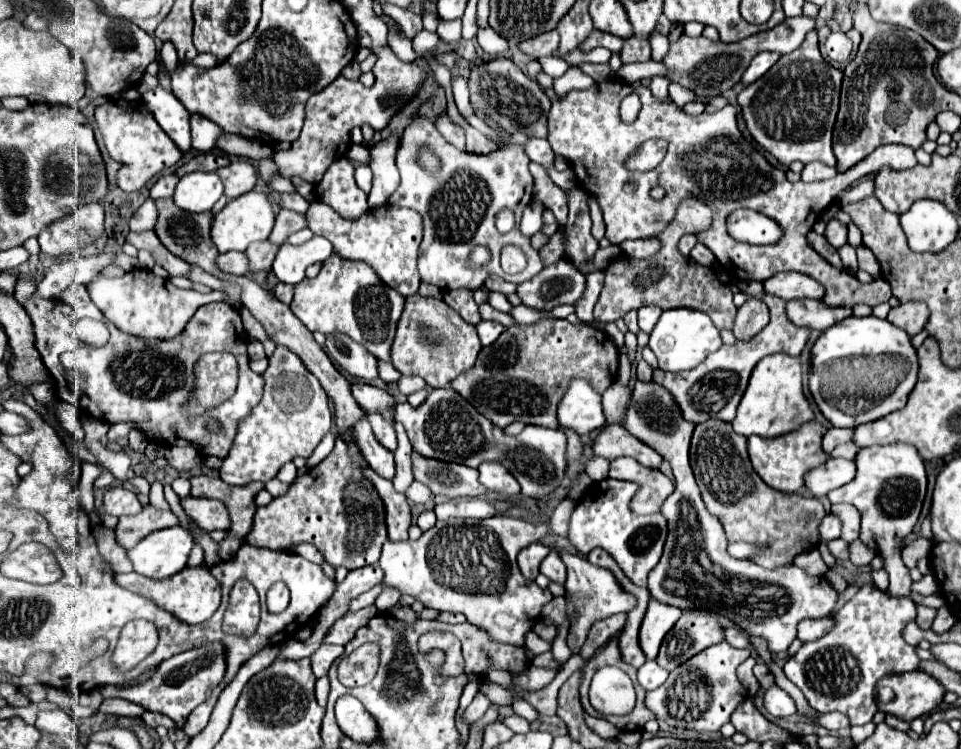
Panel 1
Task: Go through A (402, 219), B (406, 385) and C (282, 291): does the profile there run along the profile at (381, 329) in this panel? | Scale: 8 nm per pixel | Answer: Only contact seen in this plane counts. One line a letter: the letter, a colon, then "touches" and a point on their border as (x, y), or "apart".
A: touches (373, 270)
B: apart
C: touches (292, 296)

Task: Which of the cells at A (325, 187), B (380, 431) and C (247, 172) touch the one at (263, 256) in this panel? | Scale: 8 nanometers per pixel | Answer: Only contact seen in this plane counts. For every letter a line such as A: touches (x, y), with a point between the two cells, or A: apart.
A: apart
B: apart
C: apart

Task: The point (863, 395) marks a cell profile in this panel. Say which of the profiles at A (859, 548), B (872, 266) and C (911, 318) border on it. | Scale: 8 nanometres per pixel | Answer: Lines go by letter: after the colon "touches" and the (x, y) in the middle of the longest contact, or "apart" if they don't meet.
A: apart
B: apart
C: touches (899, 326)

